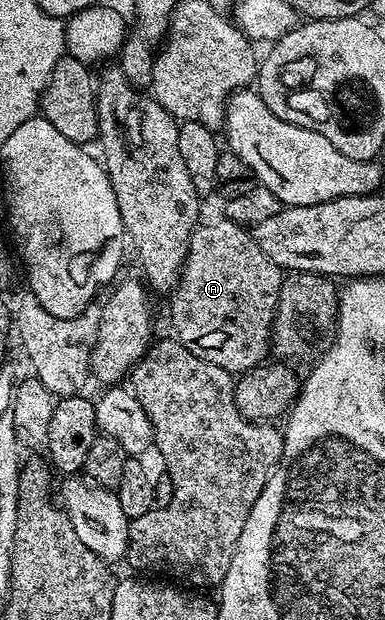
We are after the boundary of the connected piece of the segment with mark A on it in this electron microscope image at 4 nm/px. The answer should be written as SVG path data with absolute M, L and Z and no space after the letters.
M219 220L197 225L188 241L188 255L180 270L180 280L170 295L175 341L182 343L194 356L218 364L218 368L239 376L261 365L269 357L272 345L272 322L275 320L280 286L285 275L279 266L258 248L251 233L236 222Z

